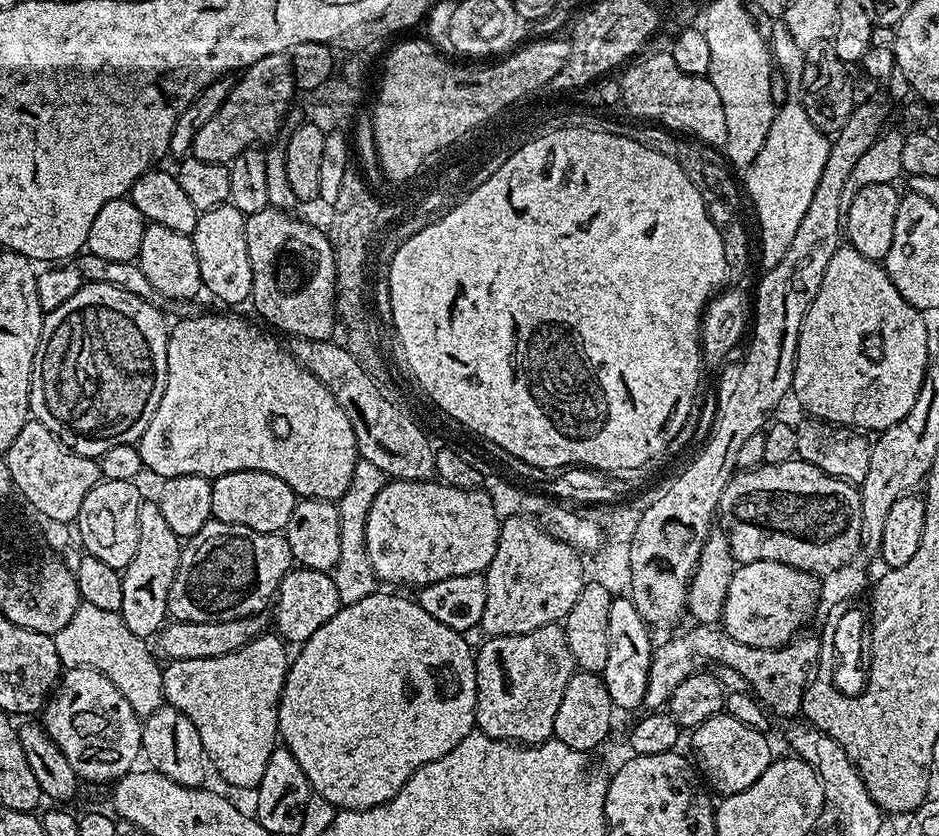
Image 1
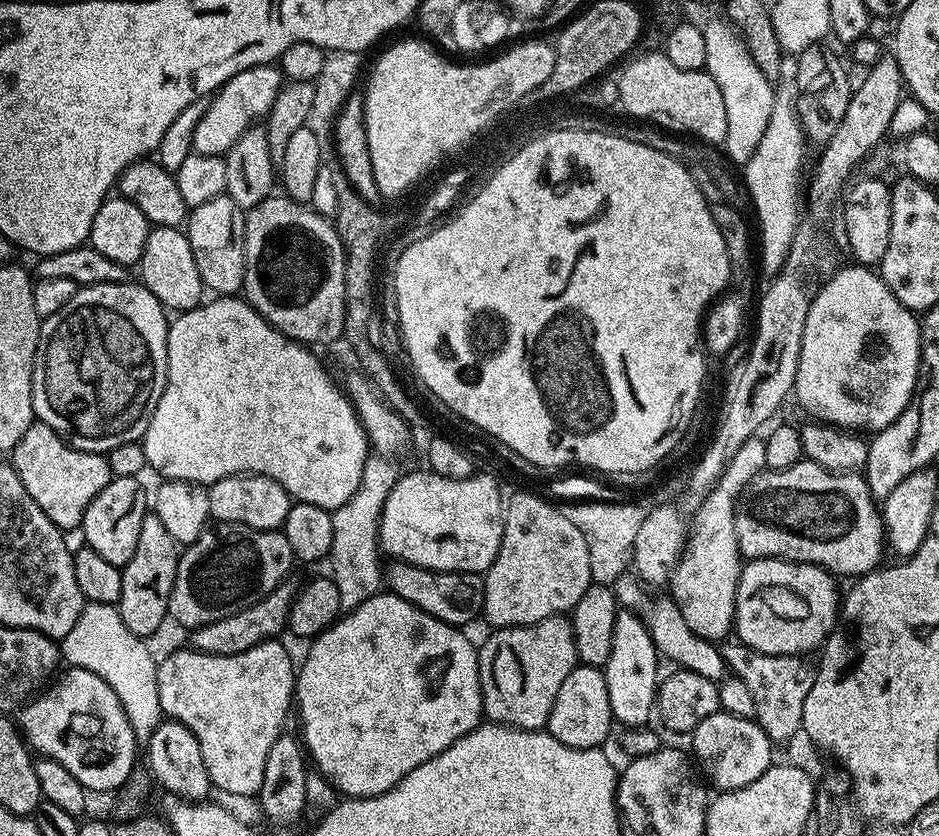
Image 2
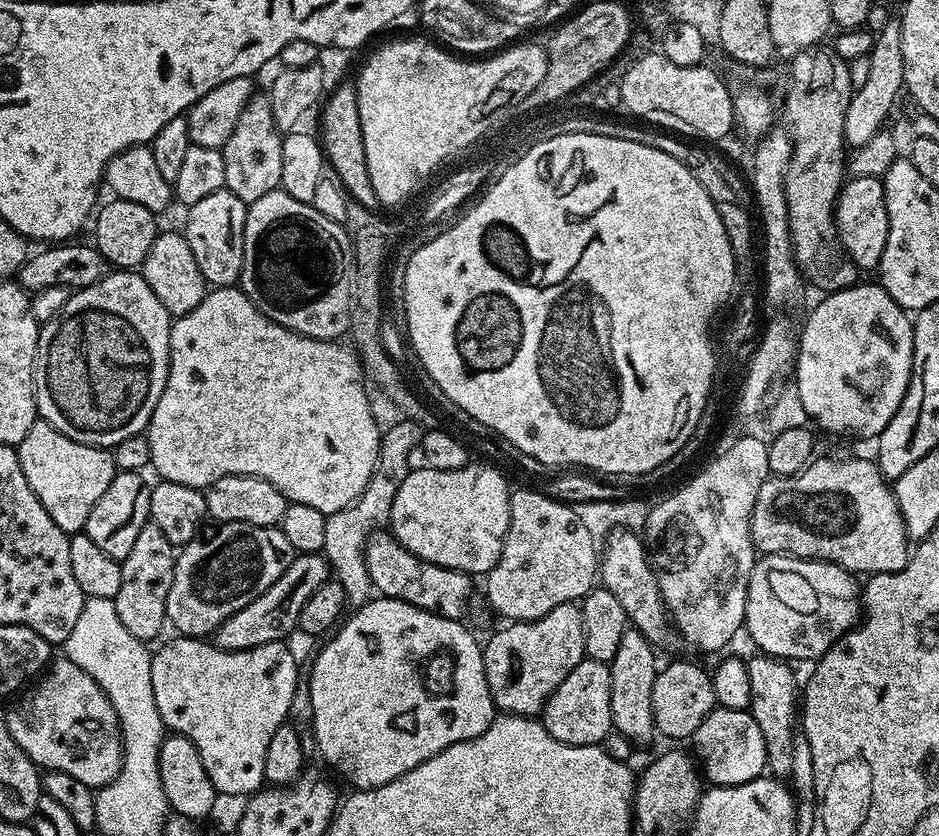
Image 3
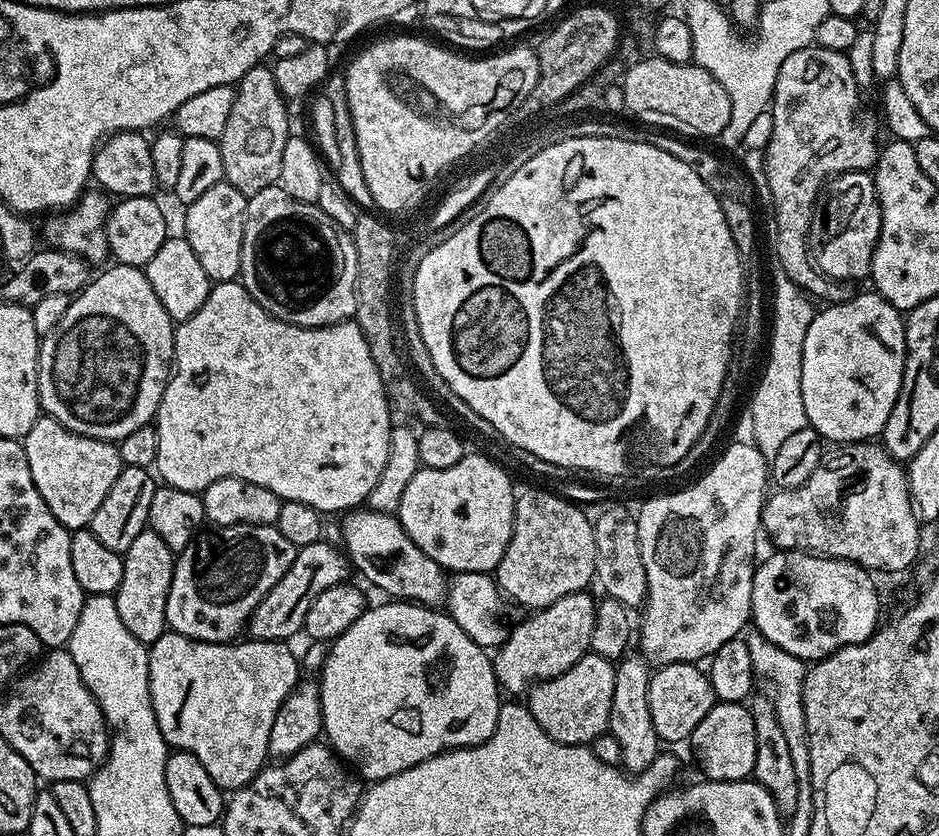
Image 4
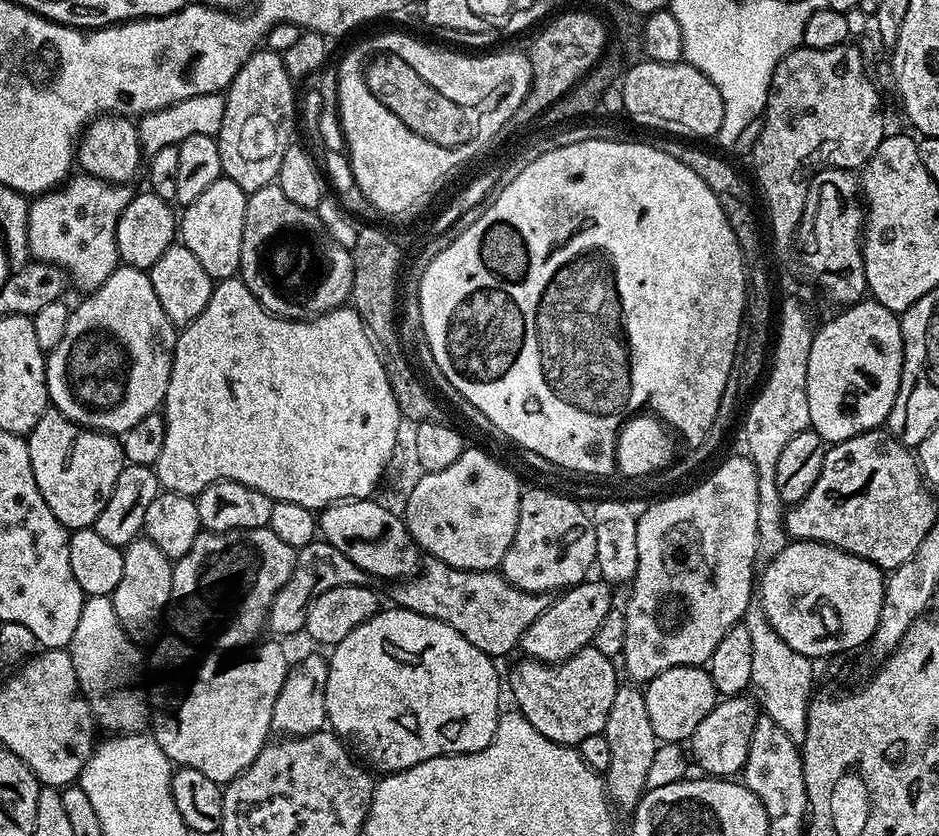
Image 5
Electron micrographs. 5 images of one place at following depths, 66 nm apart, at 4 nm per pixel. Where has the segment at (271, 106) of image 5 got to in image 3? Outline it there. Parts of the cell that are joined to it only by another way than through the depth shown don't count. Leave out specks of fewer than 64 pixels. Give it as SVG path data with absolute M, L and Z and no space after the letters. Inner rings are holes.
M256 94L246 102L246 106L238 118L238 126L234 126L234 134L230 134L230 138L224 143L222 151L226 162L224 187L238 198L242 198L244 204L250 205L258 202L258 198L262 198L262 194L270 194L280 188L280 179L282 178L282 134L276 128L274 110L270 108L267 95Z

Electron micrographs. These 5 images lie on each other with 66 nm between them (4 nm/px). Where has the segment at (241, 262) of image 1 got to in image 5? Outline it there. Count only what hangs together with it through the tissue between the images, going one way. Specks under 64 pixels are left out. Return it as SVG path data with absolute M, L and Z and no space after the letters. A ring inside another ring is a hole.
M221 178L184 209L178 220L179 239L188 247L190 254L202 262L202 270L210 274L213 281L233 279L240 270L242 254L242 230L246 218L249 193L238 186L238 182Z

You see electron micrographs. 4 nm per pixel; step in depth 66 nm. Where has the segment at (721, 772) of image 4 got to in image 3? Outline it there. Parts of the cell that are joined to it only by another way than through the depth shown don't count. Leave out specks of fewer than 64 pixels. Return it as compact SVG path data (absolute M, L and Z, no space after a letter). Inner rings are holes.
M719 706L713 708L702 726L698 726L698 730L691 736L690 744L696 747L695 759L707 783L712 786L745 784L757 780L768 762L762 730L758 730L758 722L754 722L751 711L748 710L730 710Z

